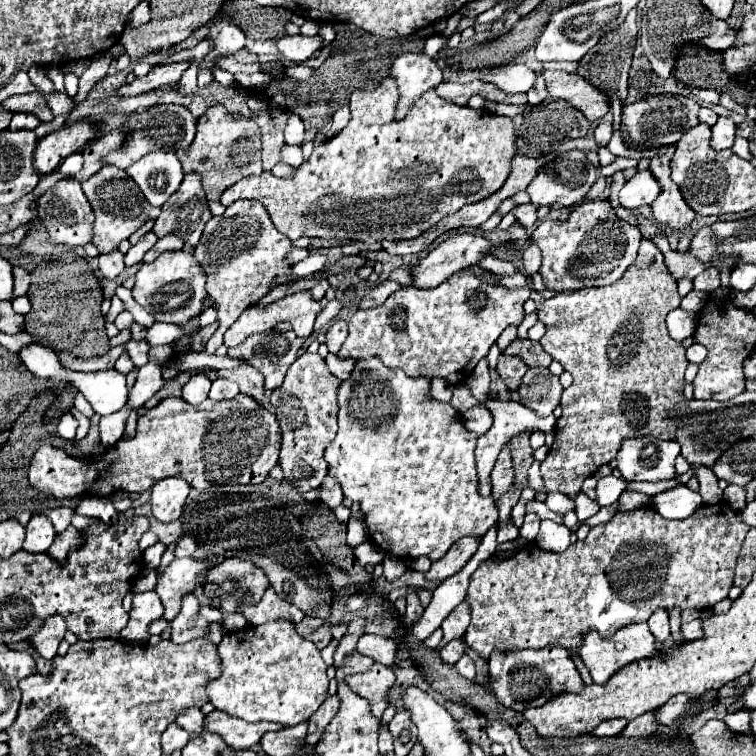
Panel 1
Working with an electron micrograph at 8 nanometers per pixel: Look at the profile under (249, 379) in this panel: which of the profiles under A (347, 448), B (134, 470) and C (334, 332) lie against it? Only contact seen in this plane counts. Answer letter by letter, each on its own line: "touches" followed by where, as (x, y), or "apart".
A: apart
B: touches (250, 396)
C: apart

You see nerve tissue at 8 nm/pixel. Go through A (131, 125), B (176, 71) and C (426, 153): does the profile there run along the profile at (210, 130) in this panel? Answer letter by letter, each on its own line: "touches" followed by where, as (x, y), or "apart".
A: touches (193, 138)
B: apart
C: touches (236, 182)

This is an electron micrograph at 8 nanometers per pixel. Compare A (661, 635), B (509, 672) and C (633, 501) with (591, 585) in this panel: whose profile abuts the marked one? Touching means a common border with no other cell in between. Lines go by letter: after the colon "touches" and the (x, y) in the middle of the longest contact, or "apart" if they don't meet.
A: touches (656, 610)
B: touches (529, 648)
C: touches (634, 509)

